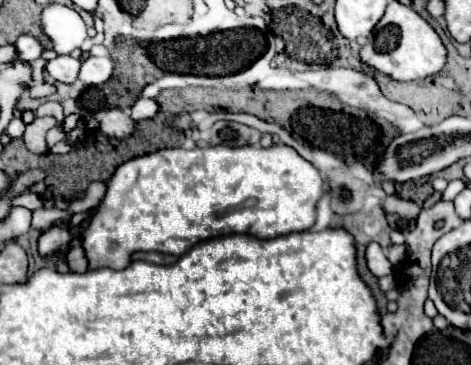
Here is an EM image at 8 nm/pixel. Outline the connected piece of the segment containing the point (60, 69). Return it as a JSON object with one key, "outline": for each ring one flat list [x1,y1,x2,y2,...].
{"outline":[[59,55,59,57,51,59,51,61,47,61,45,69,47,69,47,73,49,73,55,81,73,83,73,81,77,79,79,65,81,65,79,59,73,59,73,57,69,57,69,55]]}

